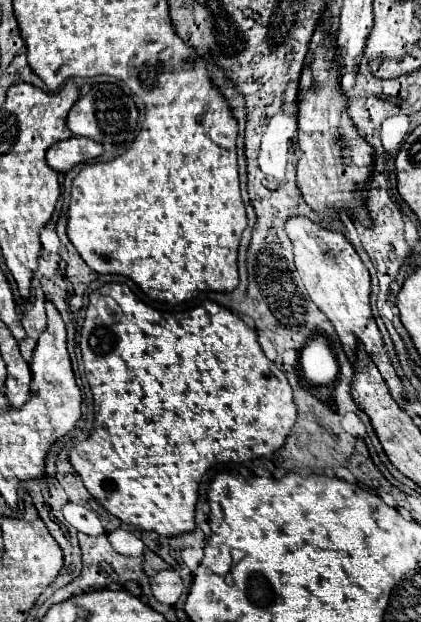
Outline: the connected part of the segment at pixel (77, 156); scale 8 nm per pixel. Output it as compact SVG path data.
M71 137L61 143L55 143L47 151L47 163L59 173L67 173L75 165L91 161L101 153L103 153L103 145L99 141L85 139L85 137Z

